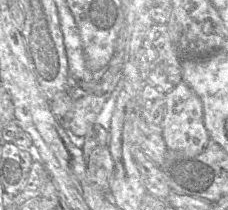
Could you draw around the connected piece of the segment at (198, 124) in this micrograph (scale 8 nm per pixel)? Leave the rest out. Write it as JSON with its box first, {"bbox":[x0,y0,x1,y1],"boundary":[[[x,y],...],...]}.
{"bbox":[162,81,210,156],"boundary":[[[181,81],[165,95],[166,112],[162,135],[169,150],[196,156],[210,139],[204,124],[203,103],[196,92]]]}

